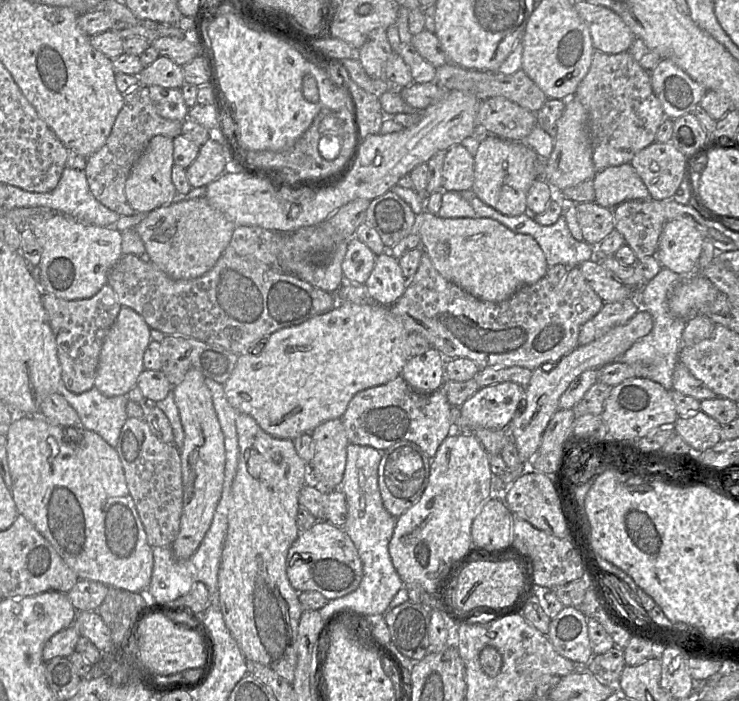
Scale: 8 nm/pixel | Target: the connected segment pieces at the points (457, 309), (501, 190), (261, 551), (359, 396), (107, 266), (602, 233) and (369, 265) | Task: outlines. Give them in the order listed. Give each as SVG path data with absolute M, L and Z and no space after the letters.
M422 250L418 269L413 278L407 280L405 292L388 307L409 333L421 334L446 360L465 357L473 360L480 369L520 366L534 370L544 363L557 362L573 351L578 346L581 326L599 312L603 303L578 265L569 267L563 281L557 286L544 276L533 284L522 286L505 300L482 300L445 279L435 269L427 252Z
M484 134L474 155L472 190L486 204L508 216L527 211L526 199L532 182L538 178L538 155L524 141L510 141Z
M237 413L235 423L239 461L232 484L232 502L218 571L215 604L245 659L272 669L292 685L297 664L297 635L302 607L298 600L299 593L287 578L286 559L290 547L299 536L296 523L299 494L306 483L312 482L309 465L298 456L293 440L271 436L251 416Z
M400 375L384 385L358 392L349 402L341 420L351 444L370 446L384 452L397 442L409 441L418 445L432 459L442 442L454 431L454 408L442 387L433 393L420 393L411 389Z
M55 213L33 229L42 247L37 266L41 270L41 291L65 300L93 297L108 283L108 274L123 255L122 233L115 226L97 226L81 222L63 213Z
M595 202L577 203L577 219L583 239L592 246L597 246L614 230L613 209Z
M356 237L350 238L342 262L345 282L364 284L374 268L376 257L364 242Z

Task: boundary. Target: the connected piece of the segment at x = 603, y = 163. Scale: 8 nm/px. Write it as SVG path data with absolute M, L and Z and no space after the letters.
M595 50L590 68L573 96L581 102L587 113L592 160L597 172L610 166L630 163L636 153L655 142L658 128L666 118L661 102L653 92L650 72L643 69L629 52L606 54Z

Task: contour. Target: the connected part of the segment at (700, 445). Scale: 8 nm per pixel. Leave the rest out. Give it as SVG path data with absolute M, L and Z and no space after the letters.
M703 411L678 417L675 433L680 435L697 452L714 447L721 441L723 425Z

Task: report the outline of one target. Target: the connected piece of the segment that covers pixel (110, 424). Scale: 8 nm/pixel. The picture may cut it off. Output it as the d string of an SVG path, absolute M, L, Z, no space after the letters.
M63 382L60 383L58 392L77 412L83 428L96 432L110 446L116 447L121 428L128 418L128 396L107 397L96 387L75 394Z

